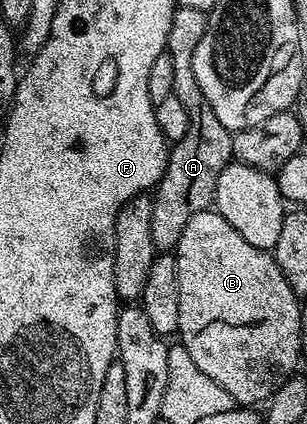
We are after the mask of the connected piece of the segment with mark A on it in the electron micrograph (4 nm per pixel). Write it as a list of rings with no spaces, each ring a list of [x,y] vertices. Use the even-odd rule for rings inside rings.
[[[183,33],[183,45],[175,45],[167,50],[174,72],[172,96],[183,103],[189,122],[187,135],[176,138],[170,148],[165,173],[157,182],[151,197],[151,239],[159,251],[176,250],[179,235],[183,235],[183,227],[191,223],[191,215],[206,212],[214,204],[213,196],[219,175],[223,167],[233,161],[233,133],[223,127],[223,123],[219,123],[215,111],[211,111],[211,103],[207,103],[199,87],[199,79],[195,79],[195,47],[199,47],[199,35],[204,34]]]

